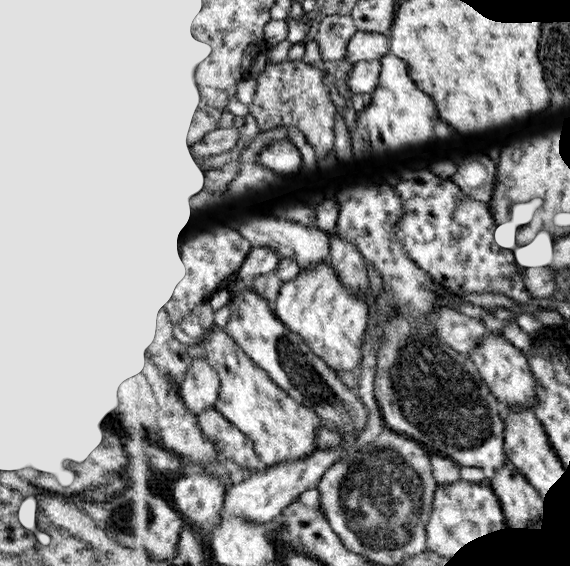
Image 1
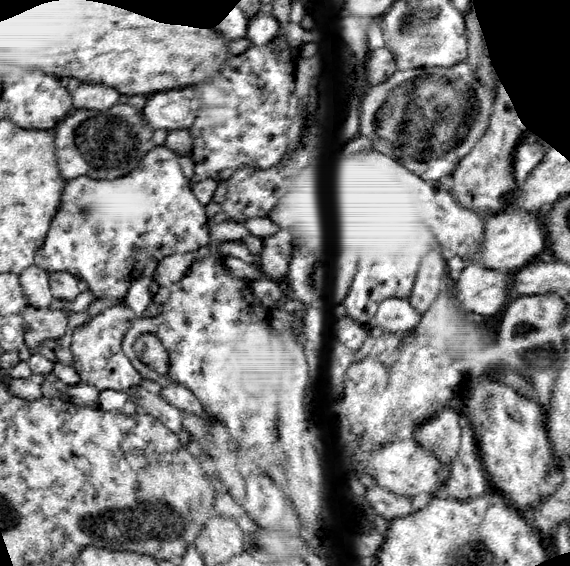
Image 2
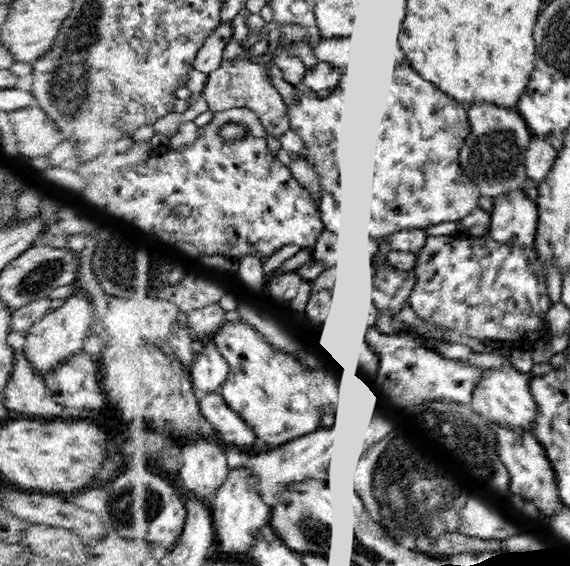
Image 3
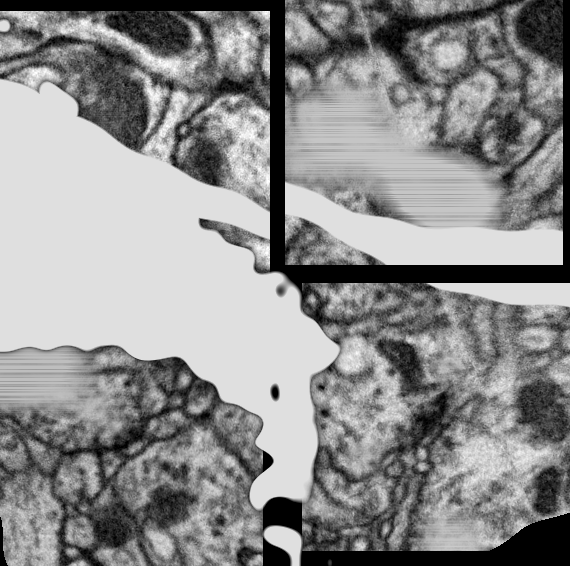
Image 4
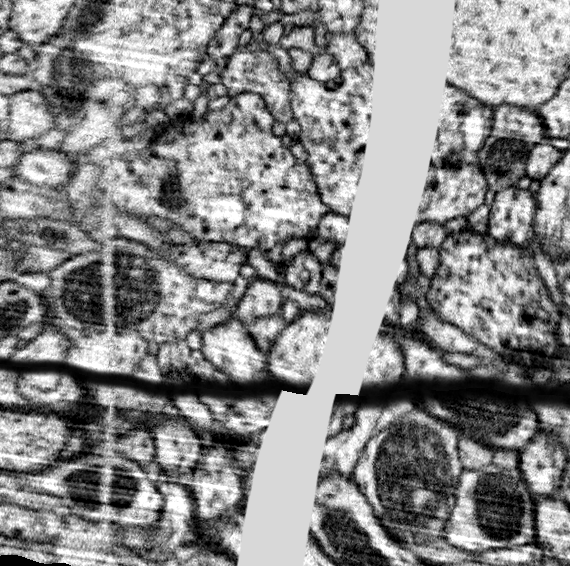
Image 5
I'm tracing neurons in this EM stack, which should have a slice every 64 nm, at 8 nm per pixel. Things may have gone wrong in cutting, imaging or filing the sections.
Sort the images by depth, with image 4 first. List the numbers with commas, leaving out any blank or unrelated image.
4, 5, 3, 2, 1

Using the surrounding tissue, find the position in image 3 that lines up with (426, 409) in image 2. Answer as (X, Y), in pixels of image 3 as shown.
(107, 378)

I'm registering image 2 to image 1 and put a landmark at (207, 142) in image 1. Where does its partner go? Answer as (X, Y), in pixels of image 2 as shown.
(170, 425)

